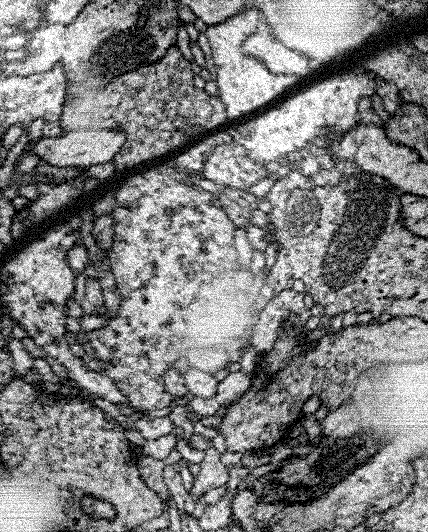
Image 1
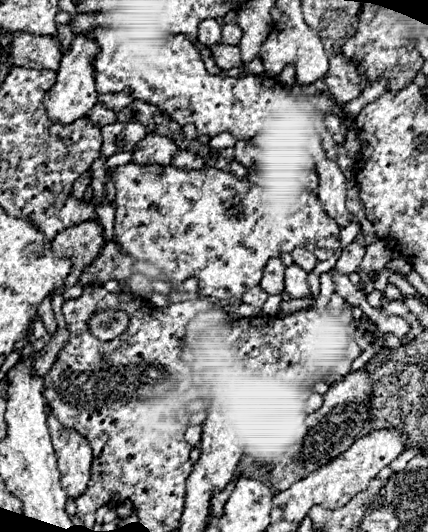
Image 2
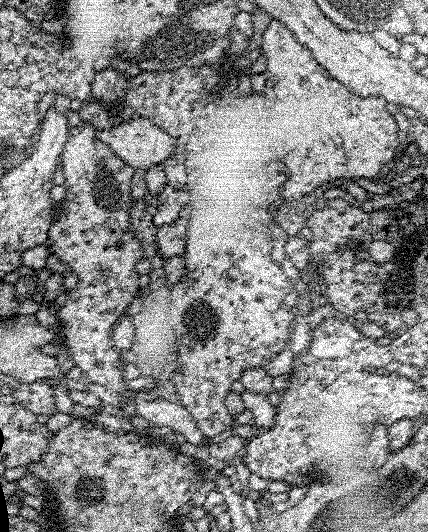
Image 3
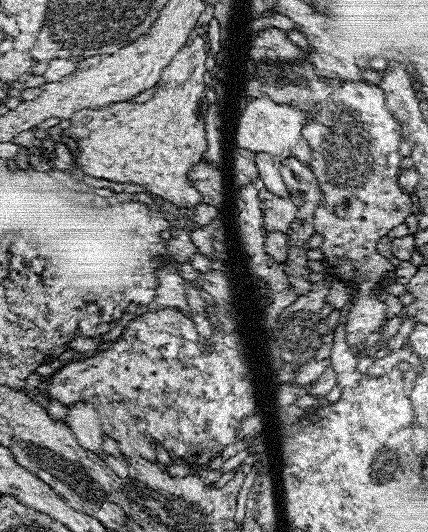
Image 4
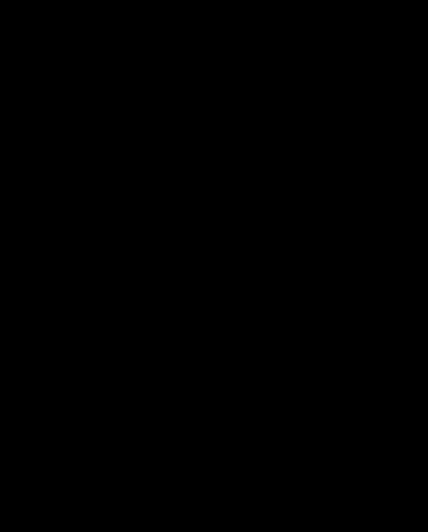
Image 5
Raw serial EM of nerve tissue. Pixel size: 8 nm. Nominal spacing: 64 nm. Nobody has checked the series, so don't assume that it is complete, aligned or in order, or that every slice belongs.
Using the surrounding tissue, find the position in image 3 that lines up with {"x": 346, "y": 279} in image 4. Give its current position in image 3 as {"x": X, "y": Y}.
{"x": 113, "y": 313}

